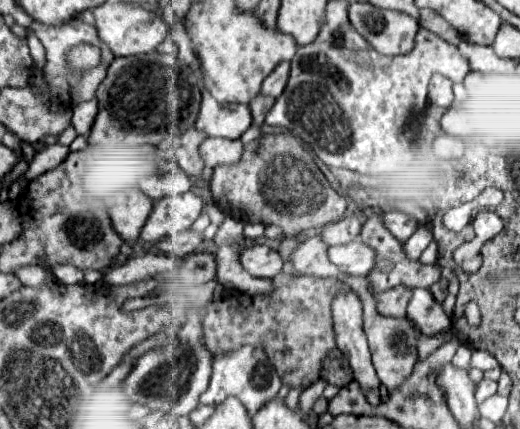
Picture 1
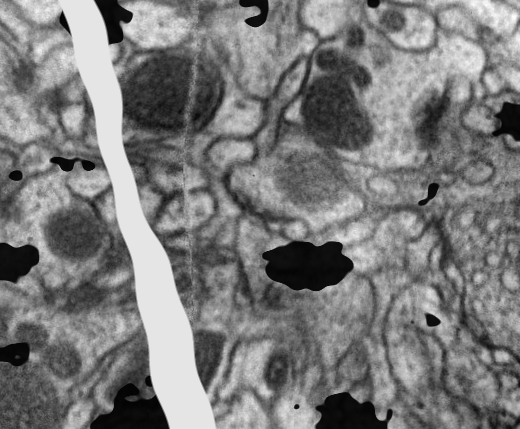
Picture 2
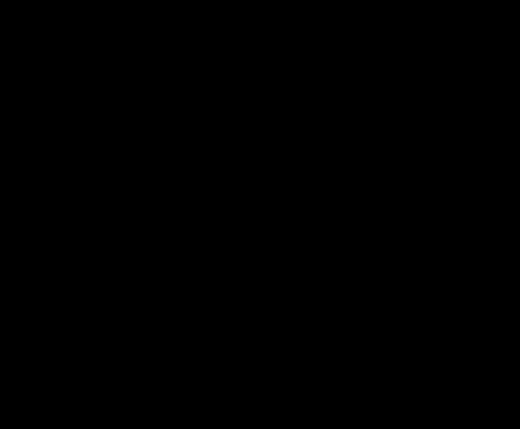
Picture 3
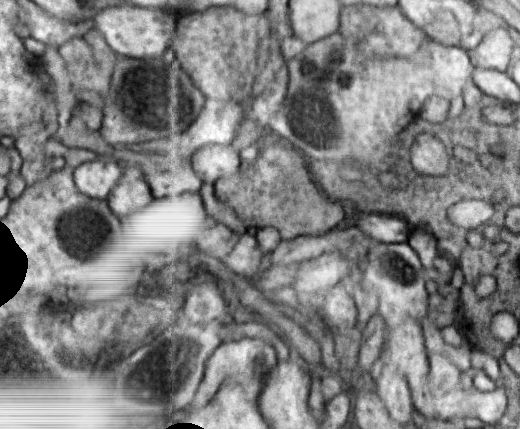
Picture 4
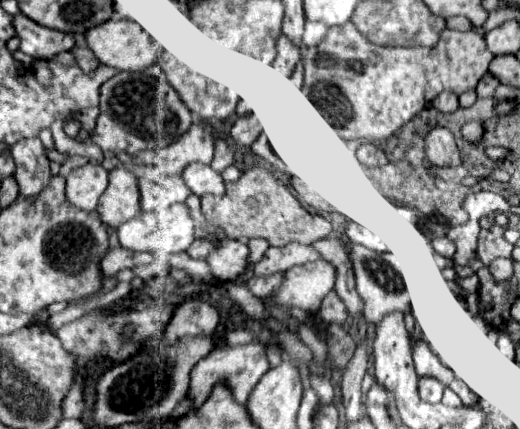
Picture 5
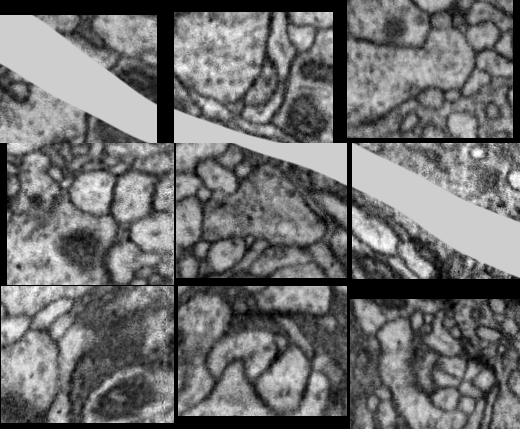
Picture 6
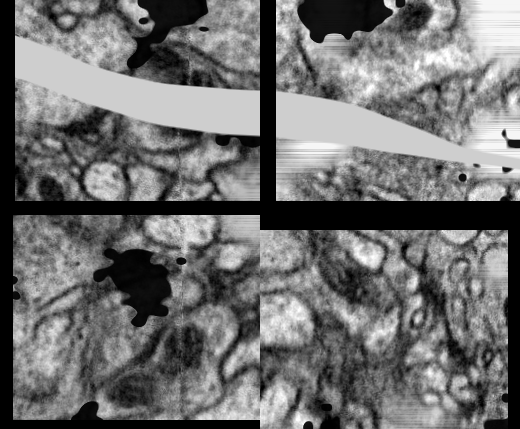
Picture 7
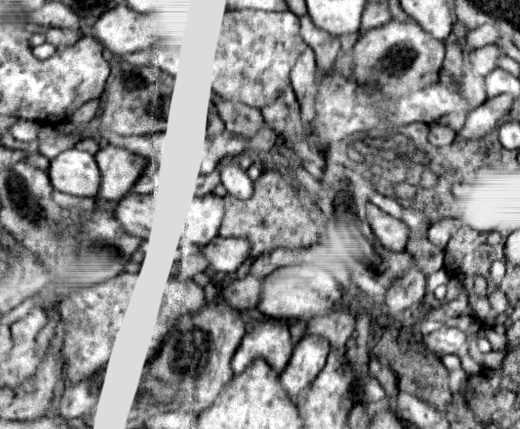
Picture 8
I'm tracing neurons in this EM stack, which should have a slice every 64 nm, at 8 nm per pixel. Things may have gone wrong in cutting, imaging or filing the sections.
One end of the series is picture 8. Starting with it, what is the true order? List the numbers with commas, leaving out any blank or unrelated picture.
8, 7, 6, 5, 4, 2, 1

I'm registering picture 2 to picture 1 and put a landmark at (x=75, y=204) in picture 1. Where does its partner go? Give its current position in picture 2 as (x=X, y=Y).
(x=64, y=206)

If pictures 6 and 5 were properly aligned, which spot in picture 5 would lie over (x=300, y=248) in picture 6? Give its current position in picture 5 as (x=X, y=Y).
(x=298, y=249)

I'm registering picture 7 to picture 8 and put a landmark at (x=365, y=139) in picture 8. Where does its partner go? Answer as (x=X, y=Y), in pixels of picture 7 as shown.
(x=381, y=106)

